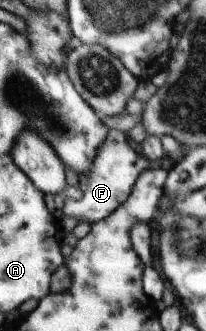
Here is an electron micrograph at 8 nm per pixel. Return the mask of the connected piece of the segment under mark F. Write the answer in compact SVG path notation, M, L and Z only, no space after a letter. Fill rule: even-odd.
M111 129L102 146L97 150L94 158L94 166L87 174L81 174L78 187L81 189L81 198L73 200L65 198L62 214L74 218L77 222L93 224L110 216L126 199L130 197L130 190L134 183L147 169L163 169L168 171L172 168L171 160L167 156L155 161L139 156L129 147L127 134L119 130Z

